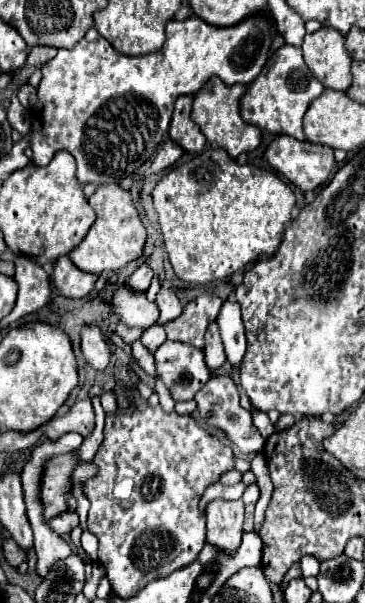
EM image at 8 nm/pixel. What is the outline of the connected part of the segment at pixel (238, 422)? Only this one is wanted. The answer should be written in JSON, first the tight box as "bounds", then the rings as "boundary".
{"bounds":[194,376,264,454],"boundary":[[[214,376],[206,386],[202,386],[202,390],[198,390],[194,400],[198,402],[198,418],[200,418],[200,422],[224,430],[226,436],[238,446],[240,452],[252,454],[252,452],[260,452],[264,448],[264,438],[254,428],[250,412],[246,412],[240,406],[238,388],[236,388],[236,384],[234,384],[234,380],[230,376]]]}

